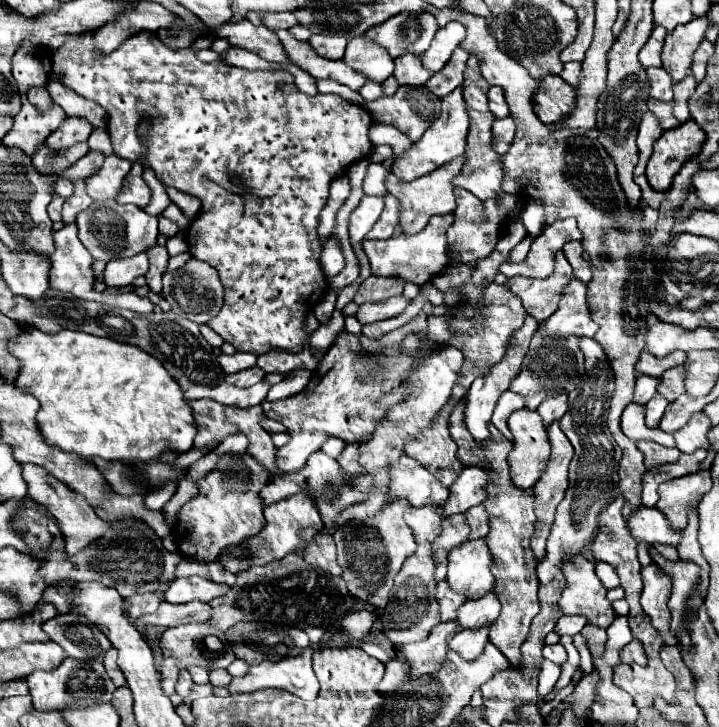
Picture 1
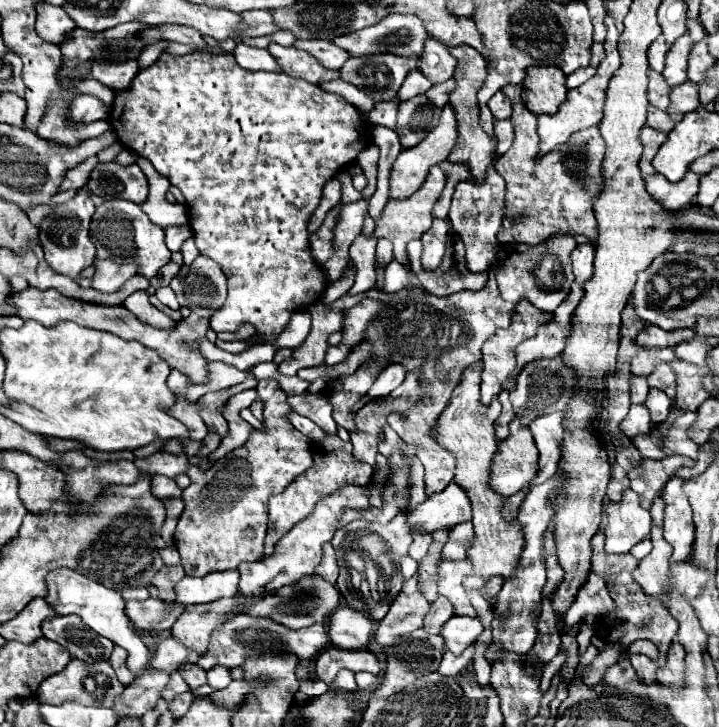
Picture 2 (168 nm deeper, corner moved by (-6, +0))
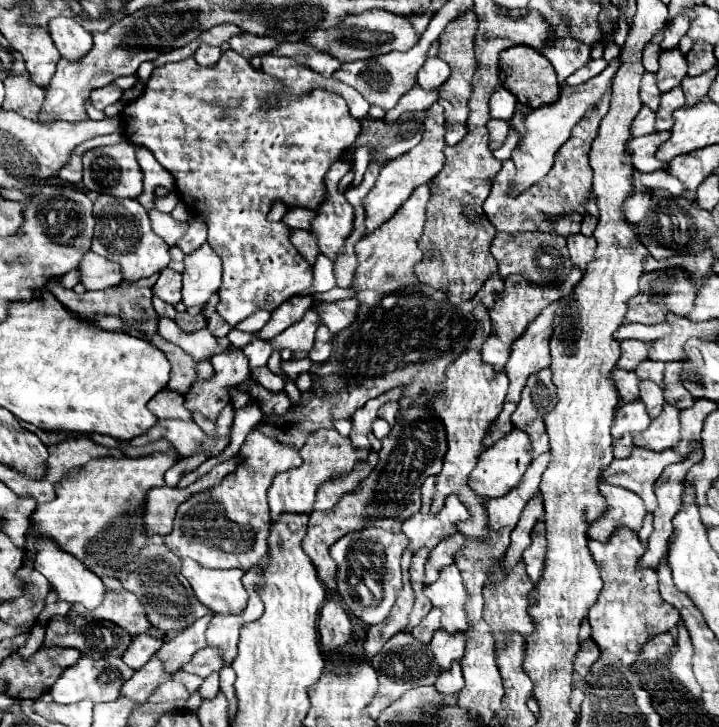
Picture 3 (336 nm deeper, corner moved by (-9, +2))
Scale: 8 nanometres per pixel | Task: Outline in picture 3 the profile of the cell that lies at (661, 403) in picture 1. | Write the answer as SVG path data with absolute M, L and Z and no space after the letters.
M641 380L639 388L641 388L641 400L645 402L649 416L651 416L651 418L659 416L659 410L661 410L663 404L665 404L665 400L663 400L663 388L659 388L659 386L657 386L655 382L651 382L651 380Z

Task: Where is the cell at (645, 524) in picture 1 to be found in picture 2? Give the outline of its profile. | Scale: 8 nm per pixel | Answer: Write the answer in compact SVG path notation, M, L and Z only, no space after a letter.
M624 490L620 502L606 504L606 552L630 552L646 534L650 534L650 512L640 506L636 492Z

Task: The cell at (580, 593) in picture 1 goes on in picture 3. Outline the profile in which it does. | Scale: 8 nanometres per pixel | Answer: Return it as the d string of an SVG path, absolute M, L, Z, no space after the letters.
M539 522L531 532L531 546L523 552L523 562L527 566L527 574L533 584L539 584L543 568L545 568L545 552L547 552L547 538L543 532L543 524Z

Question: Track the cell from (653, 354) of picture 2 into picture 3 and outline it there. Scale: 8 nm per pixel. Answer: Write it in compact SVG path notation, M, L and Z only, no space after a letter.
M623 340L621 342L621 358L619 368L621 370L635 370L643 360L649 358L649 346L641 340Z

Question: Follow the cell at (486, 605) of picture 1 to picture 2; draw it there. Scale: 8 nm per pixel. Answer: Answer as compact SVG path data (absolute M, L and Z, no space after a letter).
M452 616L452 618L444 624L440 636L444 638L446 648L448 648L452 654L460 656L460 652L464 652L470 644L476 642L476 638L480 636L480 632L482 632L482 624L480 624L478 618Z

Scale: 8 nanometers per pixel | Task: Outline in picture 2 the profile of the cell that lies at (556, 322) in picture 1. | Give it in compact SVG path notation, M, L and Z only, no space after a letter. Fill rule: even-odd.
M574 282L570 296L556 308L556 314L554 314L552 322L542 326L534 338L528 338L522 344L518 344L518 348L516 348L518 368L514 370L512 378L508 378L504 382L504 390L510 392L510 390L516 388L516 376L520 374L520 370L528 362L540 360L540 358L556 358L562 352L564 342L570 334L570 318L572 318L574 308L578 306L580 298L582 298L582 288L576 286L576 282ZM558 314L562 314L562 316L558 316Z

